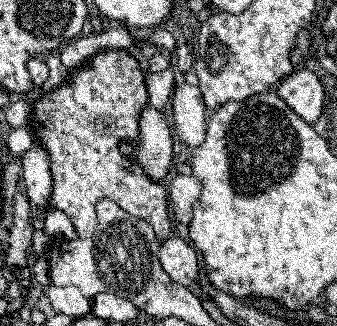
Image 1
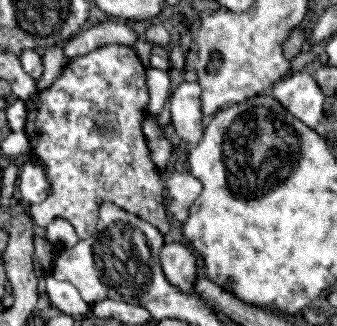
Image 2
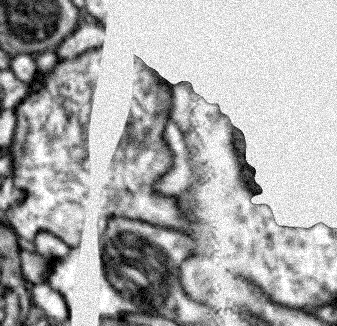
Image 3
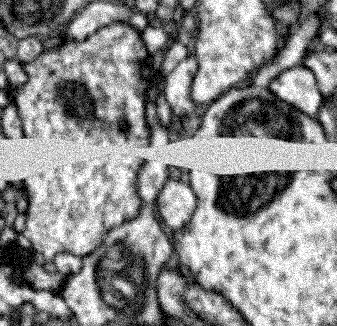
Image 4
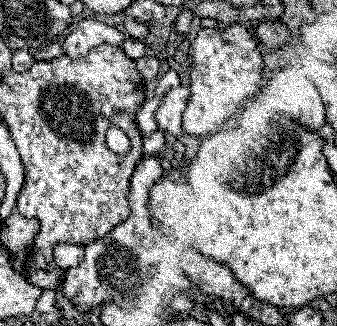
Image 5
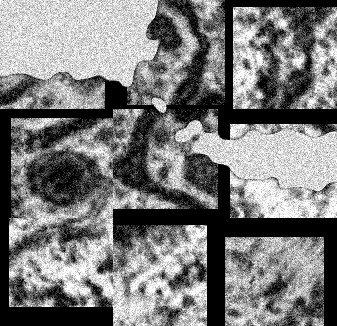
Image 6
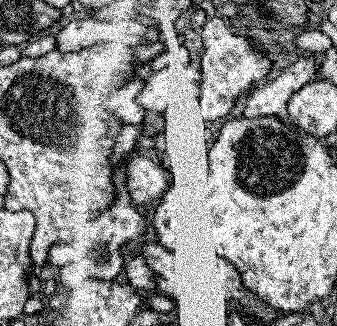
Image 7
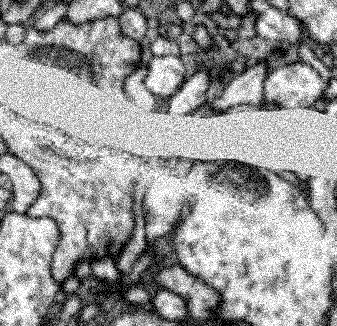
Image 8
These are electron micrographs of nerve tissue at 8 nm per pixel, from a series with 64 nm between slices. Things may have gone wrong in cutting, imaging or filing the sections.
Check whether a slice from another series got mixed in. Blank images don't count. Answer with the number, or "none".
6

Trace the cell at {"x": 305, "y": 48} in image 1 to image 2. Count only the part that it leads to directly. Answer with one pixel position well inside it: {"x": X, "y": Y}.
{"x": 291, "y": 49}

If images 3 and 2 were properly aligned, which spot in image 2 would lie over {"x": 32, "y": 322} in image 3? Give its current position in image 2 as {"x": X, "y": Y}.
{"x": 42, "y": 315}

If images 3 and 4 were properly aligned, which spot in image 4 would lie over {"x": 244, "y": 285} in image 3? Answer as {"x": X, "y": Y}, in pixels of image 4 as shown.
{"x": 227, "y": 310}

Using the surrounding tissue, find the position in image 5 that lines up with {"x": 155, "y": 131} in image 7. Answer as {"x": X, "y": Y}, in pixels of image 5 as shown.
{"x": 169, "y": 149}

